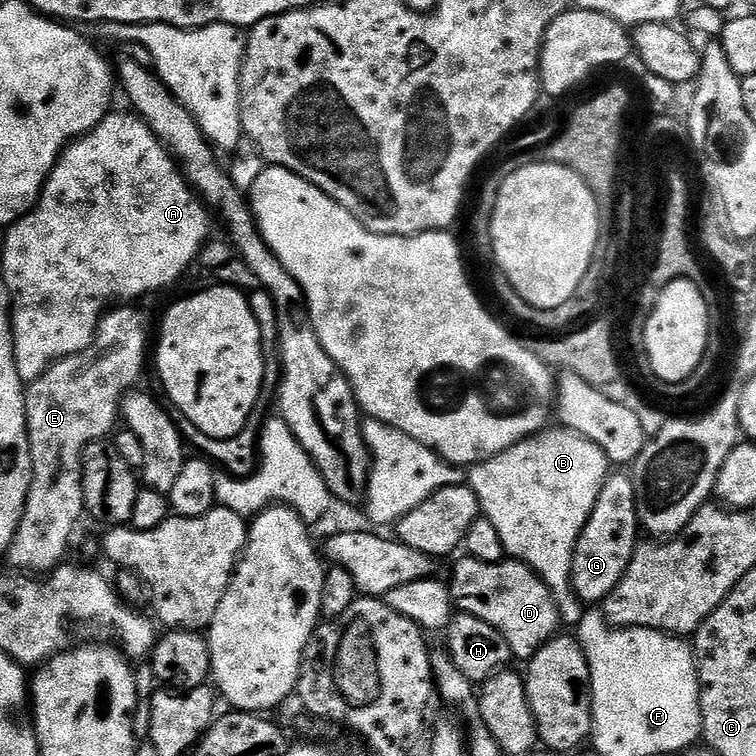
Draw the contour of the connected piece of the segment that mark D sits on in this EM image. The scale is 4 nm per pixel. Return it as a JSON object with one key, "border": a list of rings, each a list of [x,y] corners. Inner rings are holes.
{"border":[[[469,555],[463,559],[452,568],[453,605],[460,612],[482,618],[482,622],[490,622],[490,626],[506,638],[506,646],[510,646],[517,661],[531,660],[538,649],[562,628],[560,611],[544,581],[531,568],[511,558],[497,564],[482,562]]]}

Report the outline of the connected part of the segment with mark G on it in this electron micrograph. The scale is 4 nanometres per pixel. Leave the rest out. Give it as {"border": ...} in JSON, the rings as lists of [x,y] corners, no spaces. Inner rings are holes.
{"border":[[[609,475],[598,494],[598,502],[582,530],[574,550],[572,588],[585,605],[599,605],[618,586],[622,574],[630,566],[638,547],[636,535],[641,535],[640,519],[636,513],[636,486],[631,475]]]}

